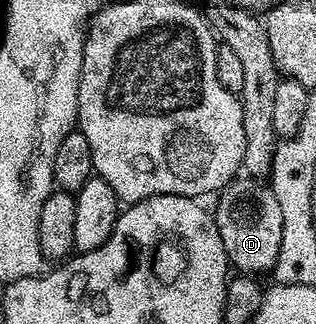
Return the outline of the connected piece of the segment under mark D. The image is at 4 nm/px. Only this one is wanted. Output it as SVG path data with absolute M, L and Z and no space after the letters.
M242 176L225 187L217 198L218 207L212 210L214 223L220 232L220 240L224 240L224 252L231 267L251 276L262 276L265 270L266 273L273 271L276 256L280 256L284 219L269 185L257 178Z

